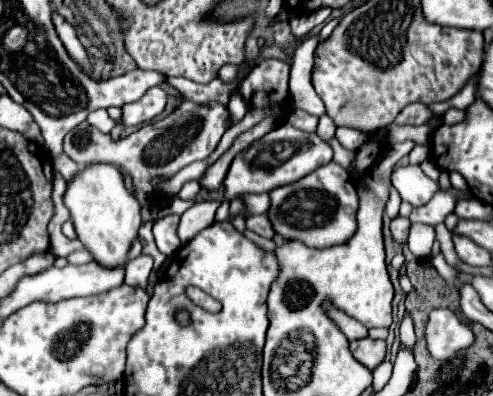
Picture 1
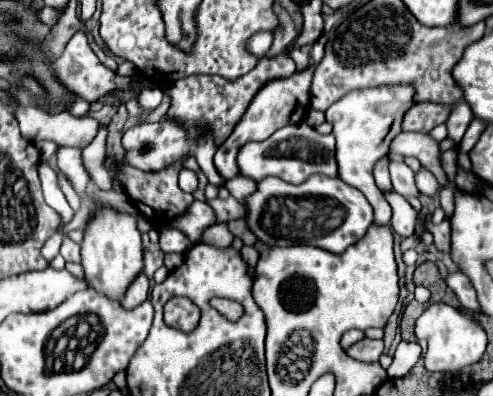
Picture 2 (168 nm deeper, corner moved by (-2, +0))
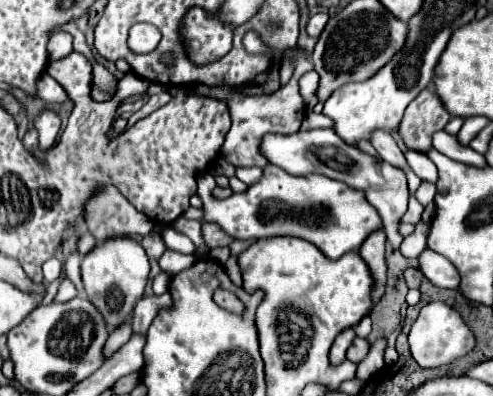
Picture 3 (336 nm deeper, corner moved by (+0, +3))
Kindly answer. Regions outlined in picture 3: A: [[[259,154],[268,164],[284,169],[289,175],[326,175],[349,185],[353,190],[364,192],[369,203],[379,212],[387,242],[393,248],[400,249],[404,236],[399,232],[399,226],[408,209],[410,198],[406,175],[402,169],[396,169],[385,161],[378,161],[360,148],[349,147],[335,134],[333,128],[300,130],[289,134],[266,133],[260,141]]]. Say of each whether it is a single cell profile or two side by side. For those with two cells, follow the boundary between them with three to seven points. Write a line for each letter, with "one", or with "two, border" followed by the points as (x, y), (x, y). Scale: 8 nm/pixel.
A: one

